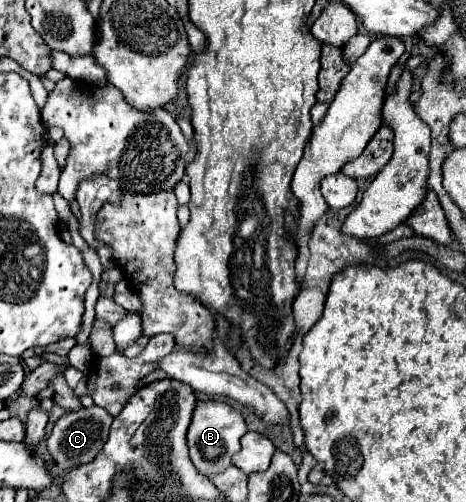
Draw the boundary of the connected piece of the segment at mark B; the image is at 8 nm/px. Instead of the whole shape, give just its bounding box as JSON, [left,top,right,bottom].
[188,399,248,477]

